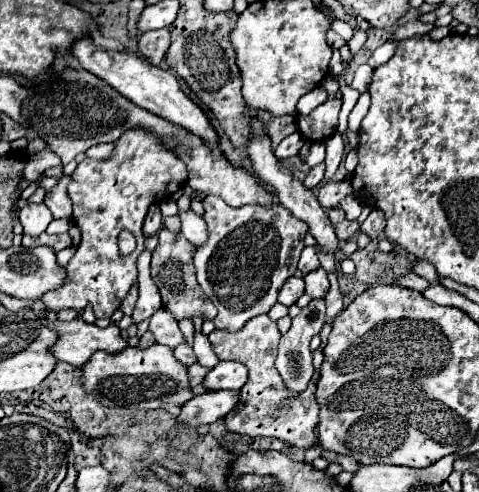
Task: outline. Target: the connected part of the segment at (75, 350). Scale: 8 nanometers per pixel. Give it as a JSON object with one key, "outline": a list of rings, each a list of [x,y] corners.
{"outline":[[[80,316],[74,320],[54,320],[48,322],[50,330],[56,330],[60,334],[60,342],[52,346],[52,354],[56,354],[58,360],[64,360],[72,366],[82,366],[92,352],[106,350],[106,352],[120,352],[126,348],[126,340],[120,336],[118,326],[106,326],[98,328],[96,324],[84,322]]]}

